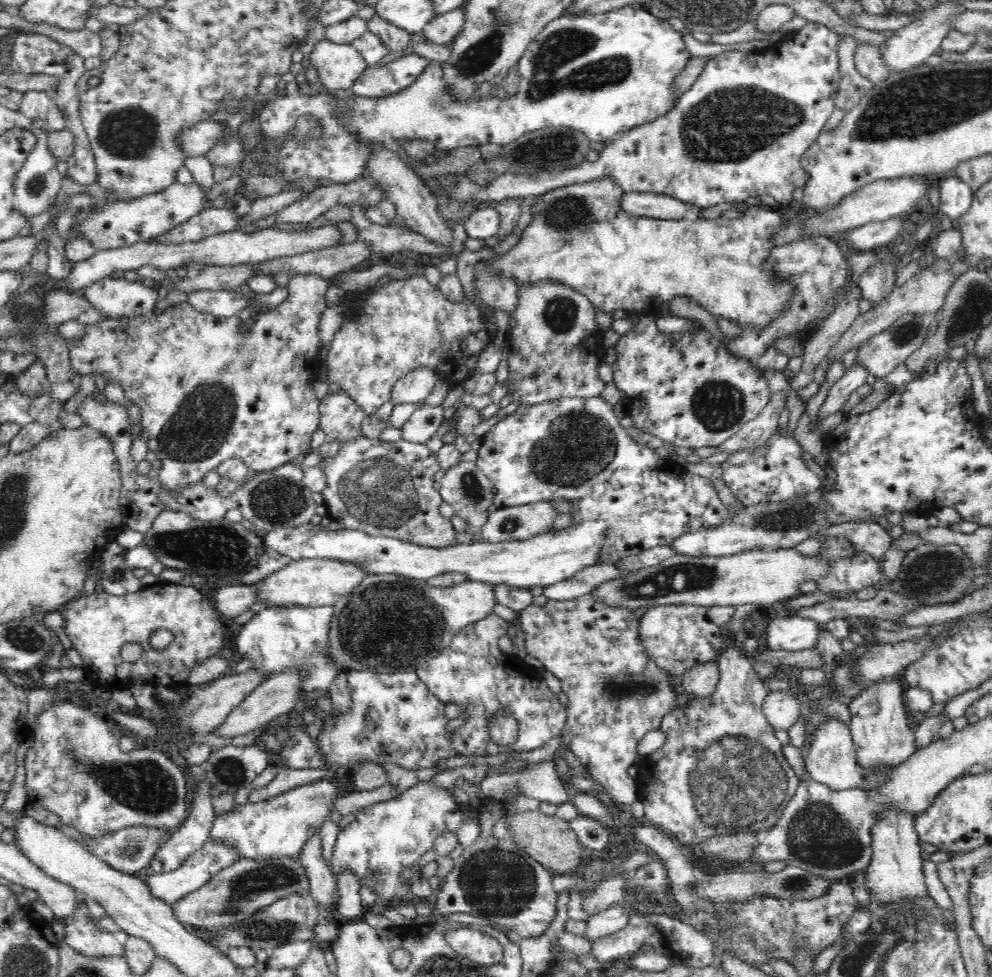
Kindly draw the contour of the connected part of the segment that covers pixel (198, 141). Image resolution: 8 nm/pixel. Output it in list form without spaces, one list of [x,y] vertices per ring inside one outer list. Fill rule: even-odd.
[[[201,121],[188,126],[174,138],[186,158],[205,155],[220,138],[224,125],[222,122]]]

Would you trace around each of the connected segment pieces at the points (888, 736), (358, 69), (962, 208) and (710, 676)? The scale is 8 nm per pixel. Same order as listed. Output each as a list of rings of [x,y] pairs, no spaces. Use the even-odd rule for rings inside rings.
[[[897,677],[886,678],[846,701],[857,761],[865,772],[901,765],[917,751],[914,721],[905,706],[903,694],[904,688]]]
[[[320,40],[310,52],[310,66],[318,73],[320,84],[326,88],[348,90],[368,65],[351,43]]]
[[[951,175],[942,177],[937,183],[940,195],[940,212],[956,220],[971,208],[973,190],[969,184]]]
[[[715,658],[686,670],[679,683],[684,686],[688,694],[694,697],[707,697],[717,688],[719,677],[720,669]]]

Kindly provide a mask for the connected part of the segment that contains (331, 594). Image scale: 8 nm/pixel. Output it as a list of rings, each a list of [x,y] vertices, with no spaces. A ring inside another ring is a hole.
[[[301,558],[259,580],[258,597],[272,606],[333,606],[339,598],[350,594],[368,575],[372,574],[355,562],[337,558]]]

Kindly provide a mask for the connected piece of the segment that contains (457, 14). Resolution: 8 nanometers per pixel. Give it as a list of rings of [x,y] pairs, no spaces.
[[[458,7],[444,14],[436,14],[421,32],[428,43],[450,46],[462,30],[465,22],[465,10]]]

